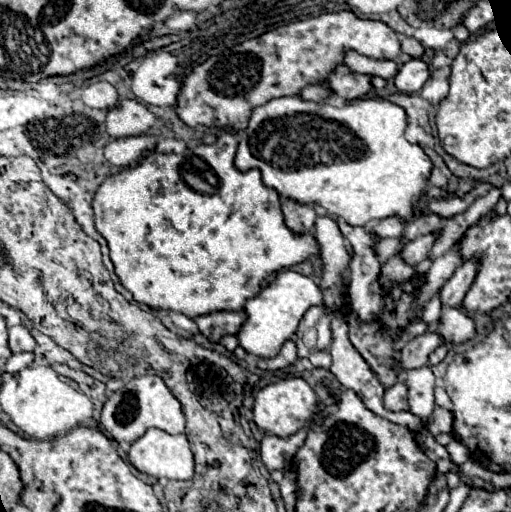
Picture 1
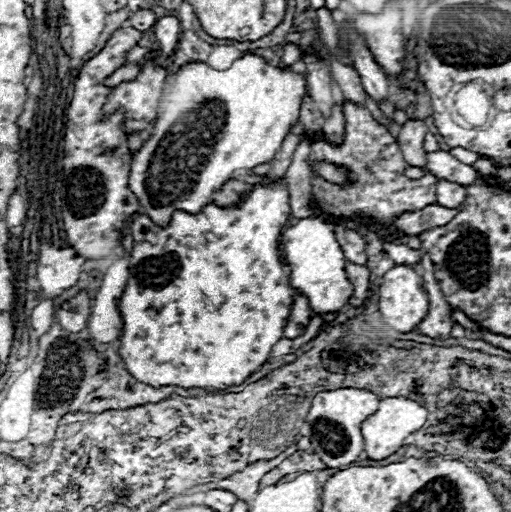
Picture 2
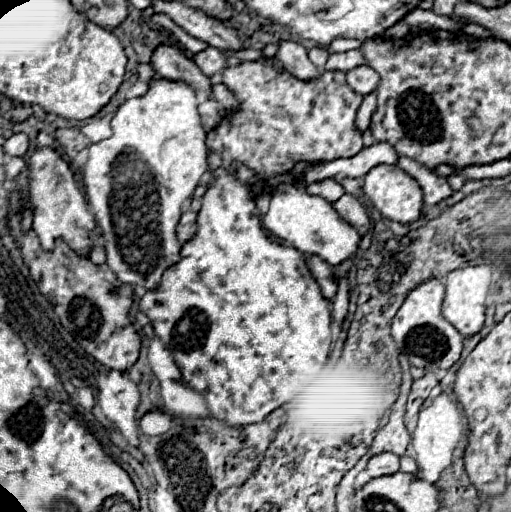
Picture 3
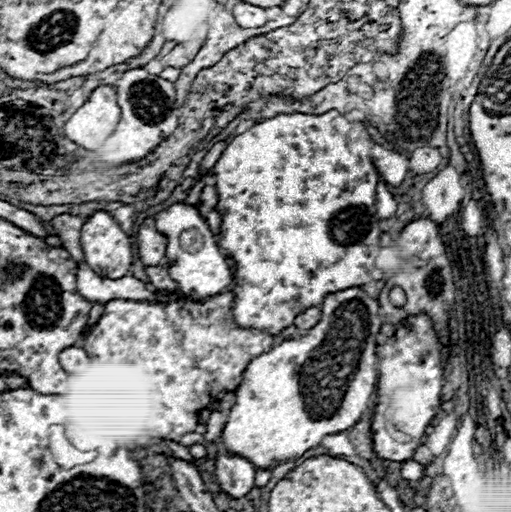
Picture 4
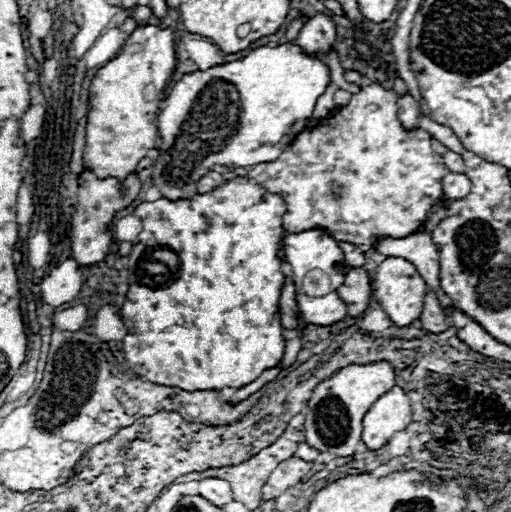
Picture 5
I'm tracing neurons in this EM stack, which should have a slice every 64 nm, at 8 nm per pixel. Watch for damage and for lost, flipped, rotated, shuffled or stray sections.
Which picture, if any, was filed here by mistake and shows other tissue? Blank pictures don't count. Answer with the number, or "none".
none

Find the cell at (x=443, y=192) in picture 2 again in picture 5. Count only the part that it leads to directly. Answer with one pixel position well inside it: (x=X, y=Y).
(x=457, y=186)

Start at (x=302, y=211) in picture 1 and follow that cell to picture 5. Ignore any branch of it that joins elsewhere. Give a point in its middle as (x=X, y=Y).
(x=213, y=180)

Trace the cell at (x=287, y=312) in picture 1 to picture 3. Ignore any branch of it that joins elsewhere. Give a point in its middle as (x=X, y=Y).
(x=310, y=224)

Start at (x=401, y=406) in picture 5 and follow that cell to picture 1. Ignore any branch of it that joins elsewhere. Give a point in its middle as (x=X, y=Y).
(x=155, y=454)

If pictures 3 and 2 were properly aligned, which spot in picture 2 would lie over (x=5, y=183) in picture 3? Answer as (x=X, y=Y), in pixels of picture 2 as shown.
(x=110, y=40)

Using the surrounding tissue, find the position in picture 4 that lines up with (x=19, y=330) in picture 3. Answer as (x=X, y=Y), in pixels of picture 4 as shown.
(x=498, y=307)

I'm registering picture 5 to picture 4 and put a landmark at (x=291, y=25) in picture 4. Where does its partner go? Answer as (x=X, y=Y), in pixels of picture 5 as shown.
(x=178, y=477)

